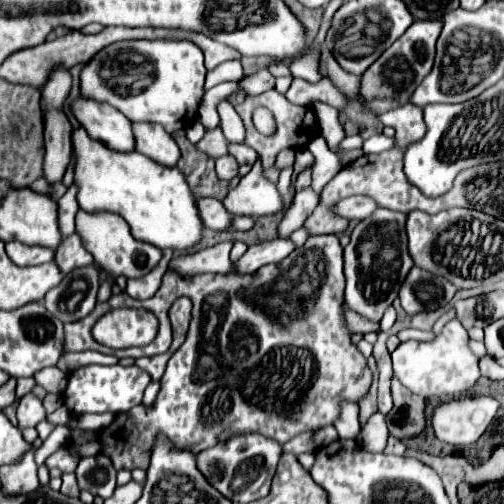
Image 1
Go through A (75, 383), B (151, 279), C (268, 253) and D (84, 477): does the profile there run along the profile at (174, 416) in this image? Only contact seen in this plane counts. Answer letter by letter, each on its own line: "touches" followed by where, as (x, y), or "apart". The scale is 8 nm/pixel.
A: touches (129, 409)
B: touches (151, 295)
C: touches (264, 265)
D: touches (110, 459)

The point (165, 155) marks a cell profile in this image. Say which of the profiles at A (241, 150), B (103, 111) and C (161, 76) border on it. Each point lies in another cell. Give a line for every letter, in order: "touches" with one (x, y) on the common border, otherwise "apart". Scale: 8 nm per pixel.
A: apart
B: touches (133, 135)
C: touches (155, 123)

